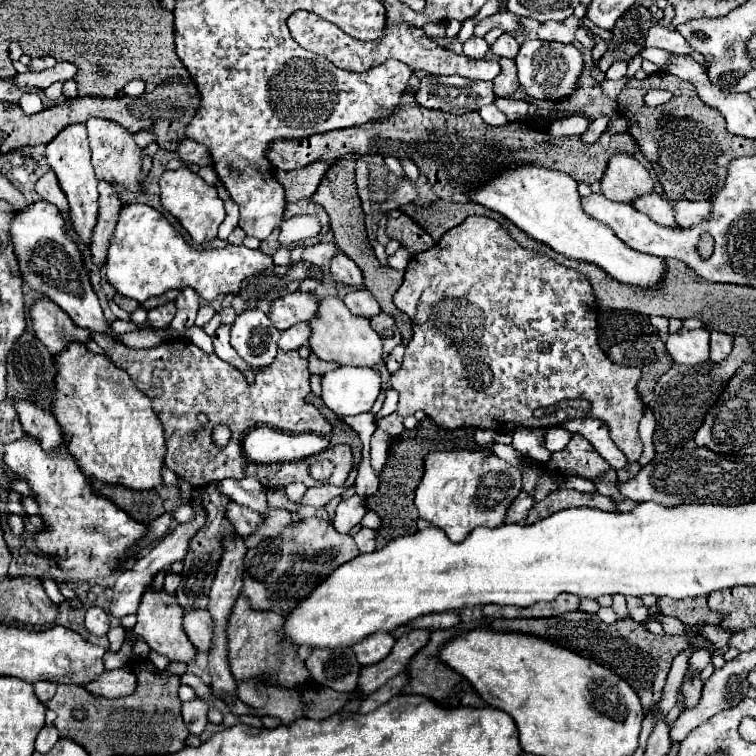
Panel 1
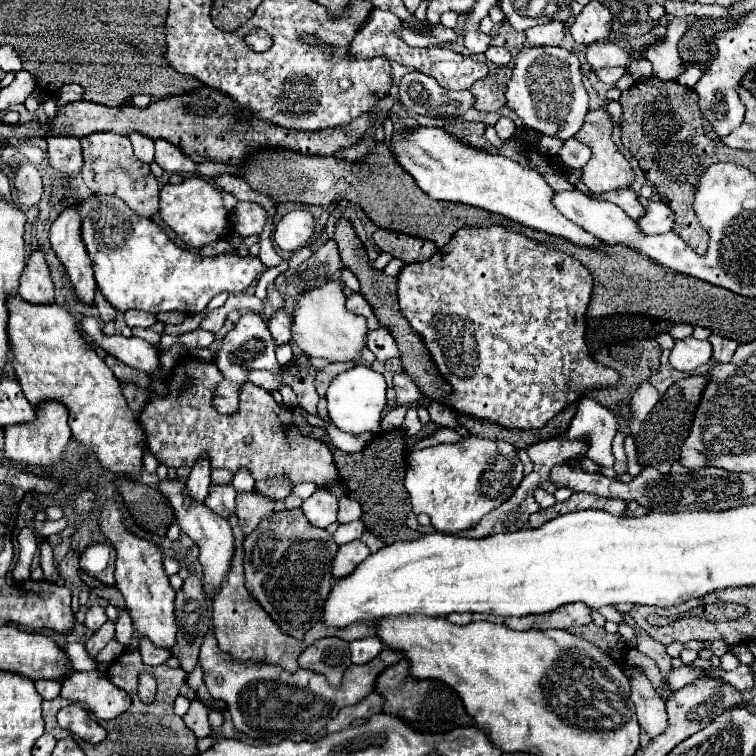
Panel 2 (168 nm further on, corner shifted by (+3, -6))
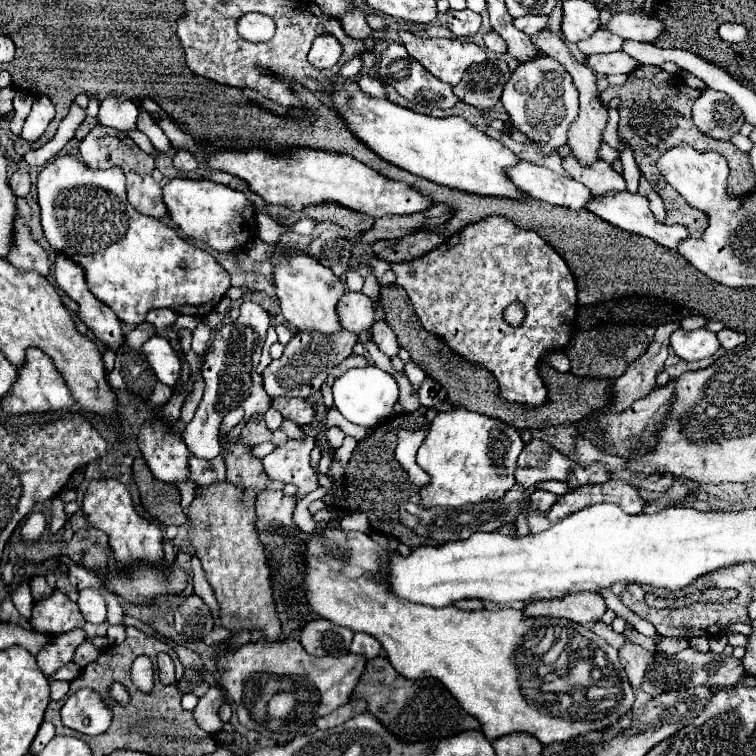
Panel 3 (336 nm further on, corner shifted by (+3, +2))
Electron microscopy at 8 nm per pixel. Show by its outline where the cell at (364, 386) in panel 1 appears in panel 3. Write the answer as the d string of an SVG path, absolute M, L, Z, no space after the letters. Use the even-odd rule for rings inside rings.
M365 366L365 368L353 368L339 376L333 384L333 396L335 396L335 408L353 424L375 428L387 418L395 414L395 402L399 398L399 386L395 378L387 372L383 372L377 366Z

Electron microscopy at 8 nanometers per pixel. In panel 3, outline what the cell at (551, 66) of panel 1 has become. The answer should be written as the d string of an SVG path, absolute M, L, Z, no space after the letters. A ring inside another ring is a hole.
M541 56L531 64L517 66L503 88L501 104L507 110L511 124L537 146L541 156L549 156L565 144L567 128L571 126L571 120L575 120L575 114L579 114L579 96L571 84L571 76L563 72L559 62L547 60L547 56Z

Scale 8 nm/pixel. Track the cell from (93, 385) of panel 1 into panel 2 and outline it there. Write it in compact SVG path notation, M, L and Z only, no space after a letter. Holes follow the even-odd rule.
M13 296L9 302L9 342L13 348L13 366L17 380L21 384L23 394L27 396L33 408L39 408L45 400L57 400L69 410L69 426L73 430L73 438L87 448L87 454L93 456L103 470L113 474L123 474L129 478L137 478L143 468L143 430L129 410L119 380L107 368L107 364L95 354L93 348L87 346L83 334L77 328L77 320L61 306L33 306L27 304L21 296Z

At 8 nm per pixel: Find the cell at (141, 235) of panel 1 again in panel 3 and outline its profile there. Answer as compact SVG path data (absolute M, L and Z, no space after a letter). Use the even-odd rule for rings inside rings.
M57 156L45 164L37 176L37 202L41 208L43 234L55 254L65 254L85 272L89 292L103 304L107 304L121 322L141 324L153 308L169 308L177 314L205 316L221 302L229 290L227 272L215 262L215 258L179 238L173 228L157 218L149 218L137 212L125 194L125 176L121 168L91 170L75 156Z

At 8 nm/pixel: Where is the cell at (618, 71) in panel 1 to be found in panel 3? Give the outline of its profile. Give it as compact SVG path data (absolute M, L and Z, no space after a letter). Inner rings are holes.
M609 52L609 54L593 54L587 64L593 72L599 74L627 74L639 66L637 60L631 60L625 52Z

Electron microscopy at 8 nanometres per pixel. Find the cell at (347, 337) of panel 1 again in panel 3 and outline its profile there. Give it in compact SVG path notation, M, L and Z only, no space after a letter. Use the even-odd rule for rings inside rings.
M291 250L283 258L279 258L275 262L271 284L275 288L275 296L289 326L295 326L303 332L317 330L323 334L341 330L335 304L345 292L345 284L337 276L333 276L333 272L327 266L319 264L317 258L313 258L307 250Z

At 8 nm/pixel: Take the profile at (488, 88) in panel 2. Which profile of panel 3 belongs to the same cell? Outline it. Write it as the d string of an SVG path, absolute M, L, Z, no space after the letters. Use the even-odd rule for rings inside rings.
M487 58L483 64L471 66L463 80L453 88L453 94L475 108L491 110L503 92L503 86L511 78L509 66L499 58Z

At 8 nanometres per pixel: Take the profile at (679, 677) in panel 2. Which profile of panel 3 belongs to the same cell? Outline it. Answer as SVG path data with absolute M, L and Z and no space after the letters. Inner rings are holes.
M687 648L675 656L665 656L665 654L655 654L645 676L643 676L643 686L641 690L647 692L649 696L659 696L663 692L671 690L683 690L691 686L709 686L709 688L729 688L741 684L745 676L741 660L725 654L713 654L713 652L697 652L693 648Z

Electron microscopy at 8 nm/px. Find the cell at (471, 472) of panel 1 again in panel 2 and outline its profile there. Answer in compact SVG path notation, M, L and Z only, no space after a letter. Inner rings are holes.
M467 436L459 444L437 444L409 452L405 488L411 496L413 512L427 514L435 530L443 534L465 532L475 528L485 514L513 496L523 480L523 466L515 446L507 442Z

